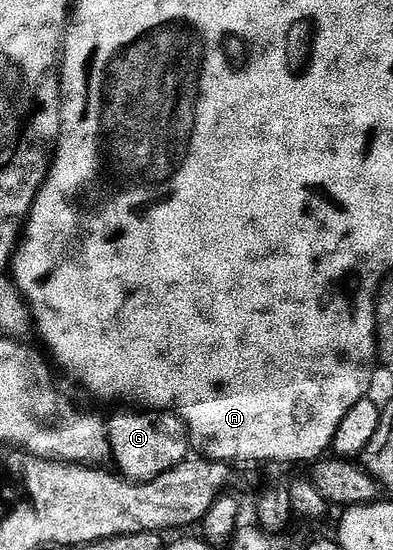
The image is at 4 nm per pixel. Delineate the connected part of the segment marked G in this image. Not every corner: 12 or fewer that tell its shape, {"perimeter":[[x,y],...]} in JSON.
{"perimeter":[[172,410],[120,412],[106,431],[119,471],[145,484],[189,459]]}

